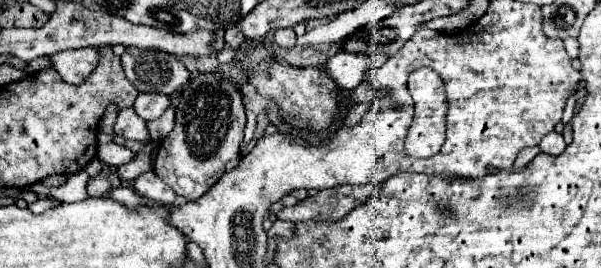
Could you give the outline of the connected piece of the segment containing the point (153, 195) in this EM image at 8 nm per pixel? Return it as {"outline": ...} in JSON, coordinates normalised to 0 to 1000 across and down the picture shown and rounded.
{"outline":[[[243,638],[223,668],[223,705],[230,728],[253,743],[263,765],[286,765],[293,750],[290,713],[273,690],[256,638]]]}

